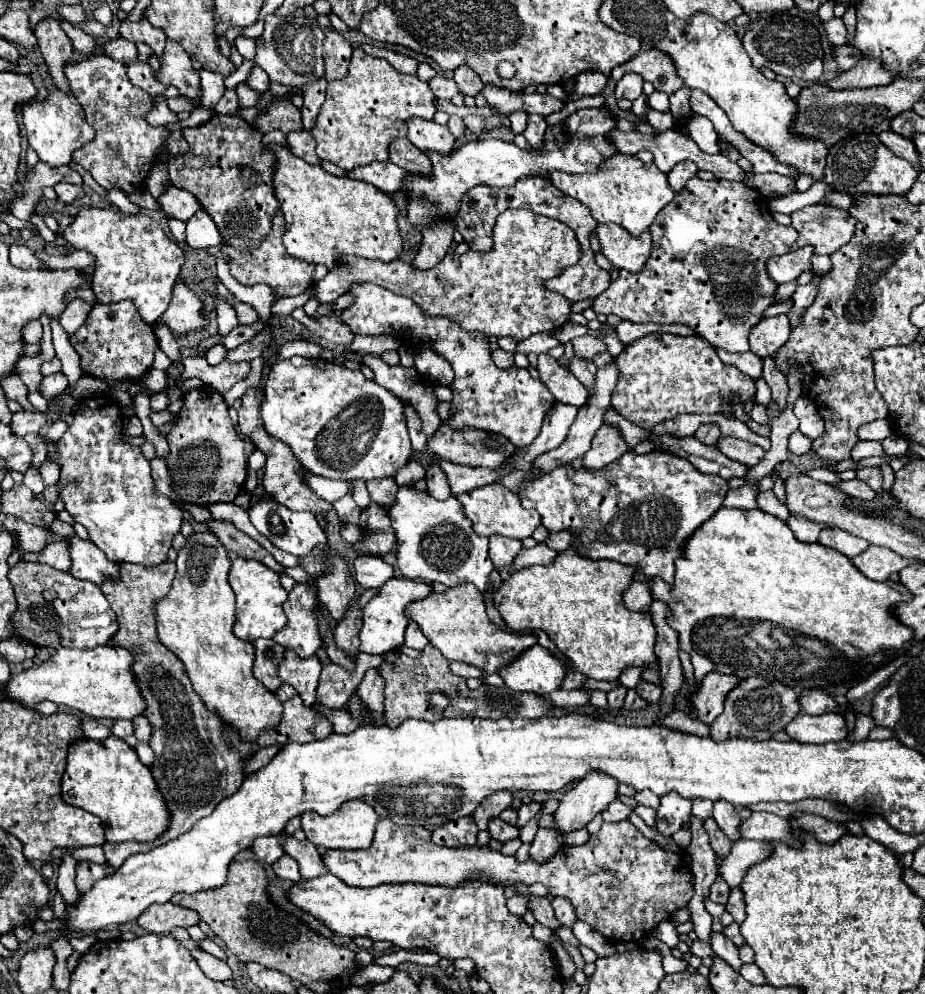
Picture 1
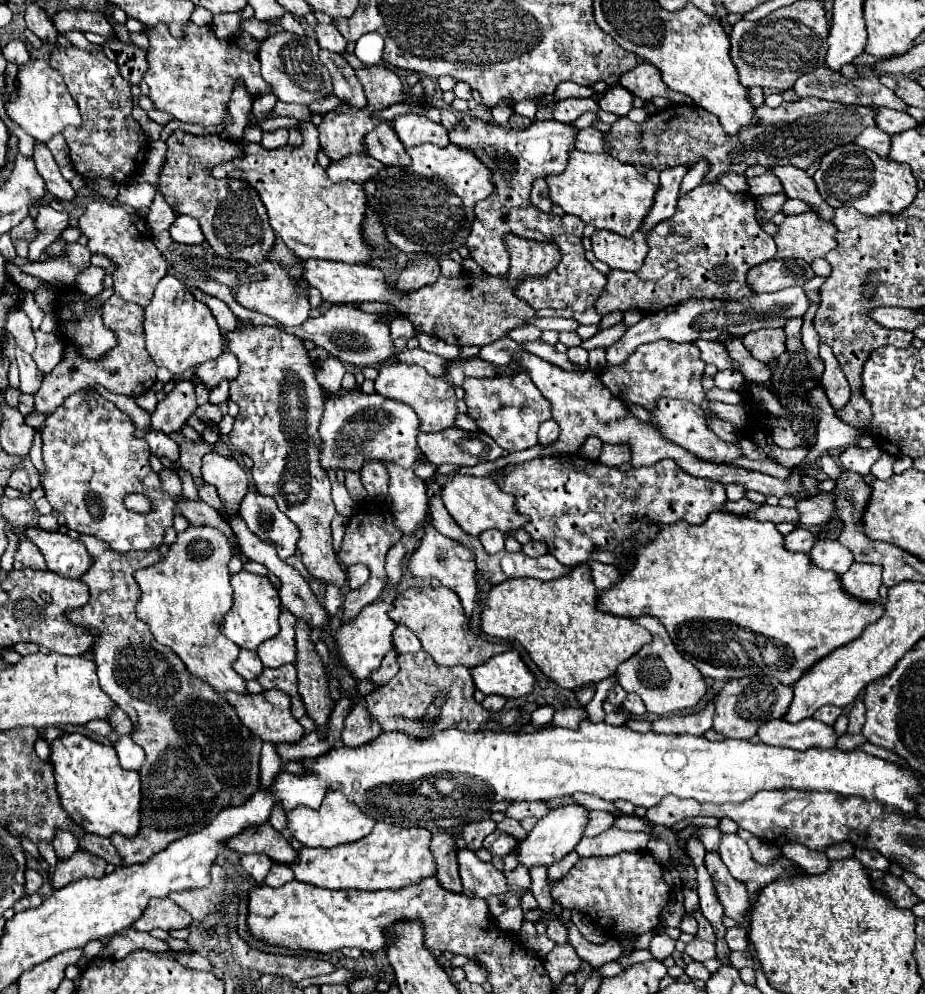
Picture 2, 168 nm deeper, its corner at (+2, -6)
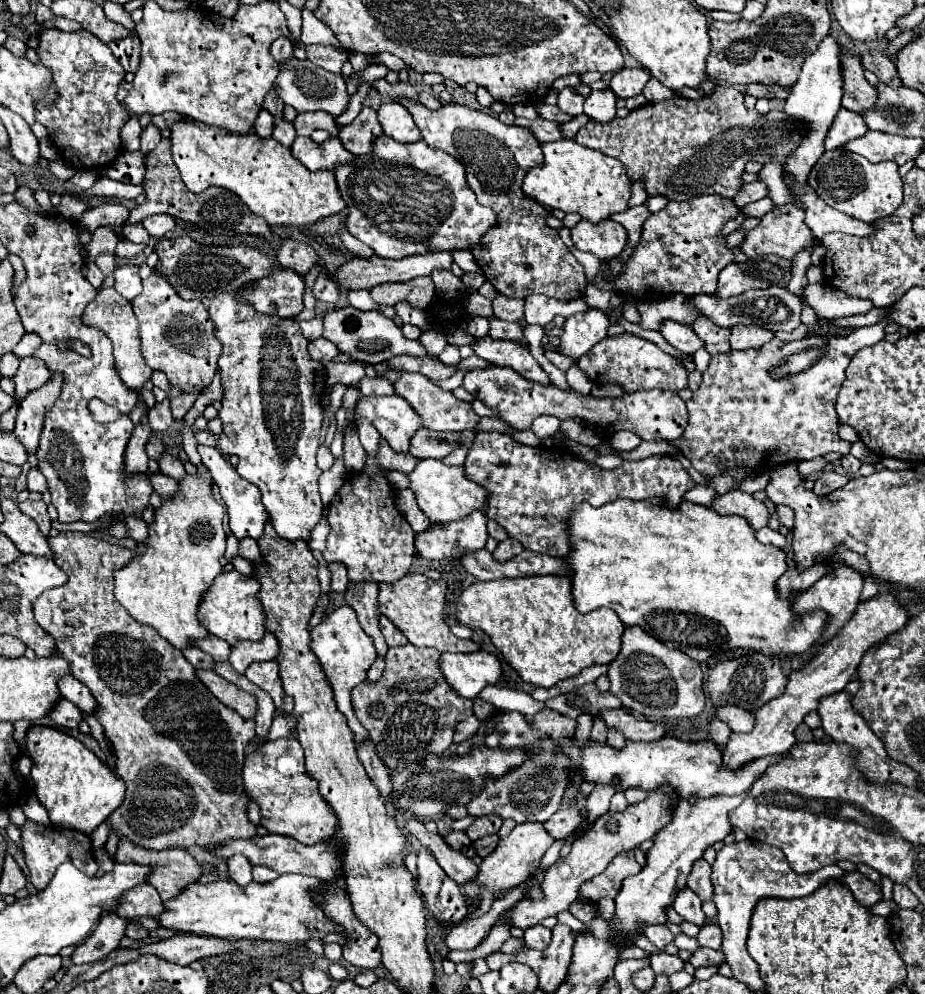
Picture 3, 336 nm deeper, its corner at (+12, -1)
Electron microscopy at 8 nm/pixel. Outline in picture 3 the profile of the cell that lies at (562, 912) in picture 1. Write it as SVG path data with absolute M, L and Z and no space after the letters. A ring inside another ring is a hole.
M542 924L530 926L524 930L524 942L528 948L534 948L534 950L546 948L550 944L550 938L552 938L552 930L544 928Z

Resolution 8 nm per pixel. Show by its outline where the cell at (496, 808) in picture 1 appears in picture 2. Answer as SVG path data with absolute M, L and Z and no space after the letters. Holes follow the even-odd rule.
M490 819L468 823L468 825L462 829L462 837L464 837L464 841L466 841L466 849L470 849L470 851L480 849L484 837L486 837L488 833L492 833L494 829L496 829L496 823L490 821Z

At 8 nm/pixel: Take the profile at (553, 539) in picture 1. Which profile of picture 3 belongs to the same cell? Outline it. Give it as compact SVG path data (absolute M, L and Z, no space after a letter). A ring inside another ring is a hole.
M506 538L506 540L502 540L502 542L498 544L498 548L494 550L494 558L498 558L500 562L504 562L504 560L520 554L522 550L524 550L524 546L522 546L520 542L514 542L514 538Z

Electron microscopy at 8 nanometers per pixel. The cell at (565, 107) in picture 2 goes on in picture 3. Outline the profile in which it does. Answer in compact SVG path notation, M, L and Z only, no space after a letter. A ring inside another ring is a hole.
M586 84L564 88L558 94L558 108L566 114L578 116L578 114L582 114L582 106L584 106L584 100L588 94L590 94L590 86L586 86Z

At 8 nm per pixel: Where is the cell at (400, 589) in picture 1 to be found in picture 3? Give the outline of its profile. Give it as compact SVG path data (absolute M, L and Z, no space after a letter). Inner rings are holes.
M340 606L334 612L326 614L324 620L312 630L312 644L310 644L312 652L318 656L322 668L326 670L326 678L332 684L334 690L334 698L338 704L338 710L346 716L350 730L354 732L354 740L362 742L368 732L360 726L360 722L356 720L356 714L352 710L350 704L350 690L366 680L366 672L372 666L372 662L376 660L376 648L372 644L372 638L362 630L356 612L352 606Z

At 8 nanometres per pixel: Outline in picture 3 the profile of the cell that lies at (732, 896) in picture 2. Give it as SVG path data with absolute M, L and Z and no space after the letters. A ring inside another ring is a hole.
M700 858L698 862L694 862L692 866L692 872L690 872L690 878L688 878L688 888L698 894L700 900L712 900L714 896L714 886L710 882L710 864Z

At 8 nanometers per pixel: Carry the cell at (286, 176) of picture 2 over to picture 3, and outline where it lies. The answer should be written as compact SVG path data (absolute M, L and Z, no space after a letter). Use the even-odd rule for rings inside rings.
M178 122L172 126L172 158L178 166L184 184L192 192L202 192L208 186L222 186L226 190L232 190L246 202L246 206L260 218L264 218L270 226L296 226L296 228L308 228L328 216L334 216L342 212L342 196L338 194L338 184L334 178L334 172L310 172L302 162L298 162L292 156L292 150L288 146L282 146L276 140L262 140L256 134L230 134L222 132L218 128L198 128L194 124Z

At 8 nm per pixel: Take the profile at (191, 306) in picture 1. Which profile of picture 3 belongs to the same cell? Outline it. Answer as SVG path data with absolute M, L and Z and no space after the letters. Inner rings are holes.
M146 278L142 294L132 300L132 310L140 324L142 356L152 370L162 370L170 384L180 390L204 390L216 372L222 344L214 338L212 320L200 300L182 300L164 278Z

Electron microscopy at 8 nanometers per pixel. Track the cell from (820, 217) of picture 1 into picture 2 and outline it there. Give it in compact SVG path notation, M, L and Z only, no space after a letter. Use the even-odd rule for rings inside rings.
M812 211L786 217L774 235L778 247L774 258L804 259L806 263L812 263L818 257L826 257L826 253L836 247L834 235L836 227L816 219Z

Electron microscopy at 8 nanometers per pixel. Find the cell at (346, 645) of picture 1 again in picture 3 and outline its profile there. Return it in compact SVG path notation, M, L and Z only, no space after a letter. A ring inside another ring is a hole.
M388 444L380 446L378 458L368 458L364 466L362 476L348 476L344 486L334 494L330 506L328 506L328 524L330 524L330 534L328 534L328 546L324 550L324 556L336 556L336 560L344 562L348 568L348 580L350 584L358 582L396 582L398 578L406 576L410 572L412 556L414 556L414 530L410 528L408 520L396 510L394 506L394 492L386 478L380 474L382 470L398 470L398 472L410 472L418 460L408 454L408 452L394 452Z

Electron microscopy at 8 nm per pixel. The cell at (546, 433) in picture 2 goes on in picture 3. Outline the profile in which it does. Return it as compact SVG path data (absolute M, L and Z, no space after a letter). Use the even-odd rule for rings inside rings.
M540 416L536 422L538 422L538 426L532 424L532 430L534 430L534 434L538 434L538 438L554 436L560 430L560 420L554 416Z

